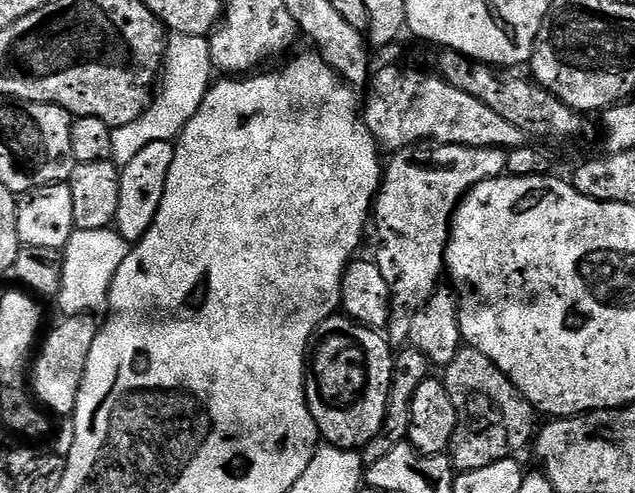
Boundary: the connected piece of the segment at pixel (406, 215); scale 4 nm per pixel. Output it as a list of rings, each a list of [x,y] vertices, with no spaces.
[[[436,145],[432,150],[435,151],[431,155],[419,154],[416,158],[392,157],[395,159],[388,166],[386,163],[381,174],[377,205],[373,210],[373,230],[375,226],[379,251],[373,258],[391,288],[391,305],[396,311],[407,310],[434,292],[435,281],[445,274],[447,240],[455,209],[477,184],[500,177],[507,168],[506,149]]]

